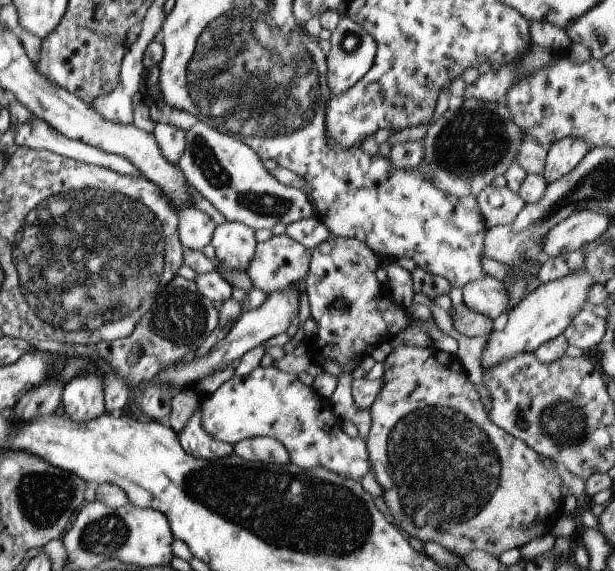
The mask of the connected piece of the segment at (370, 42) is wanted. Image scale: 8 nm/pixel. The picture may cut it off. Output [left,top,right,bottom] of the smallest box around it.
[326,16,377,97]

